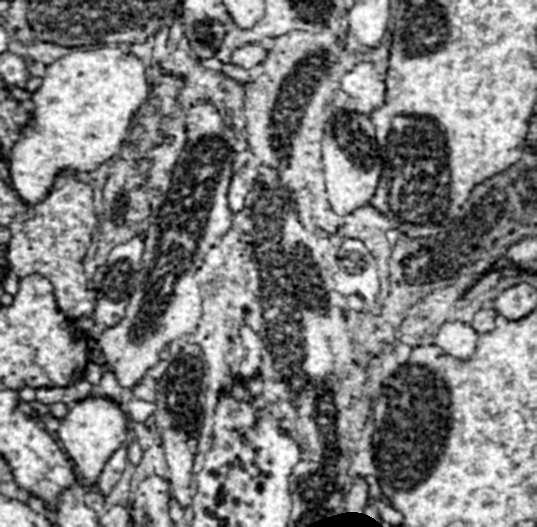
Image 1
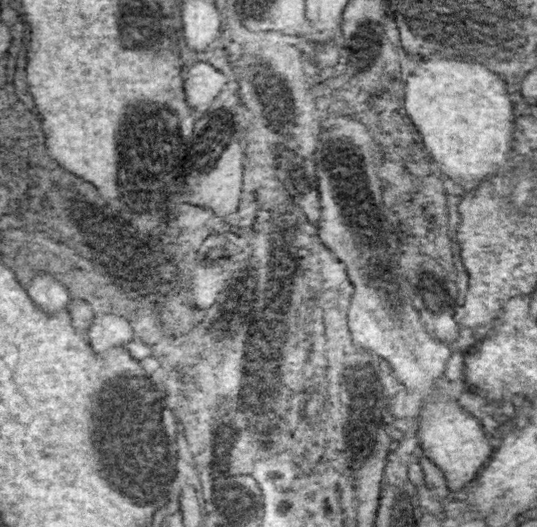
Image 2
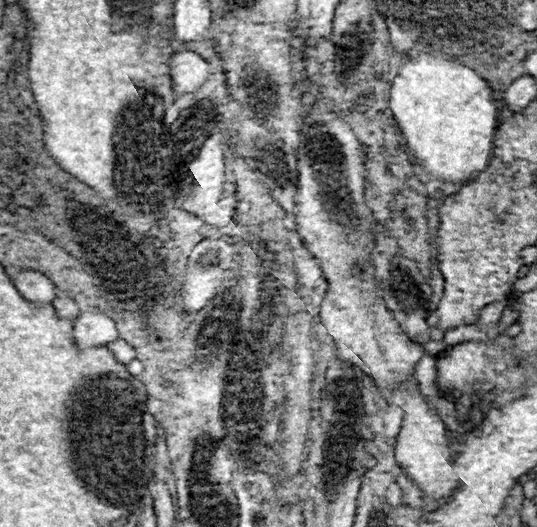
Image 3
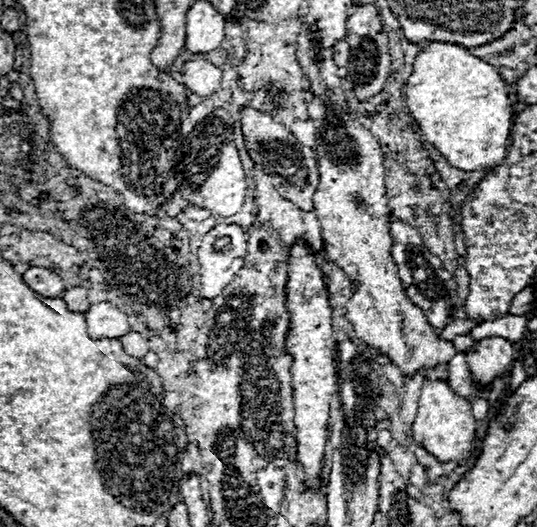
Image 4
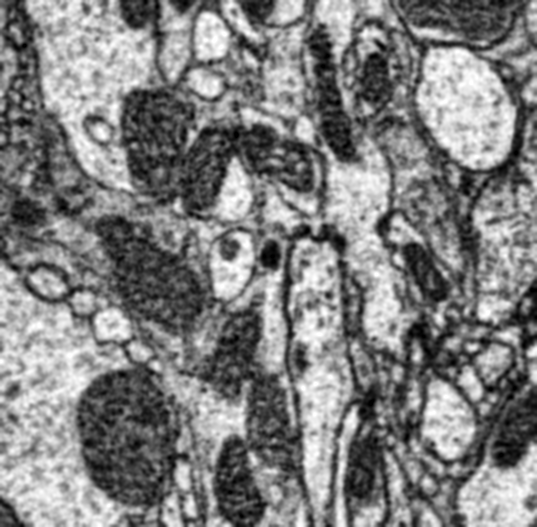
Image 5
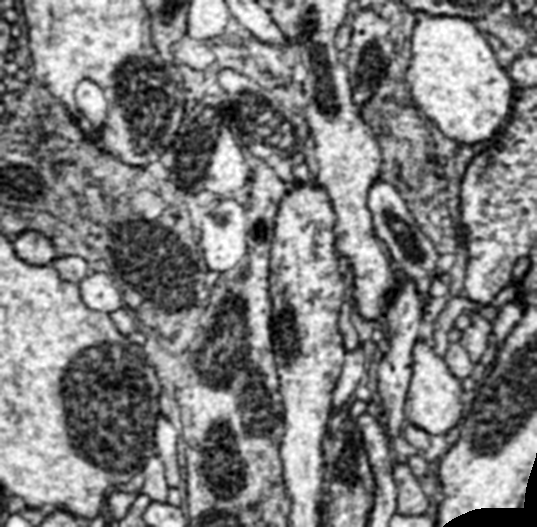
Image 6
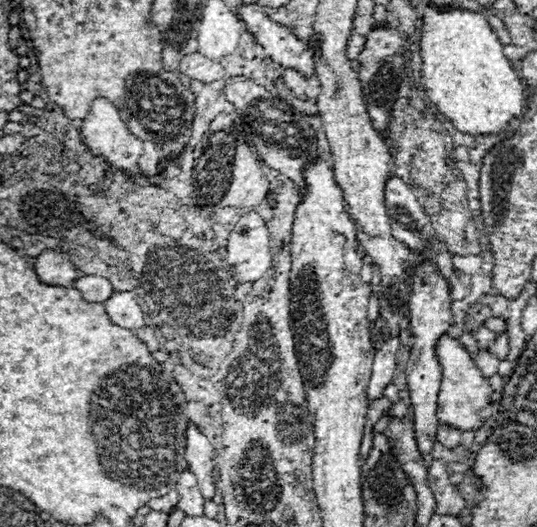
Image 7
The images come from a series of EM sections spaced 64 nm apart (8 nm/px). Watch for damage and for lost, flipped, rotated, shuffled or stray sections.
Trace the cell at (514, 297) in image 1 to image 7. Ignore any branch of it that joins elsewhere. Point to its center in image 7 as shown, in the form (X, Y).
(53, 268)

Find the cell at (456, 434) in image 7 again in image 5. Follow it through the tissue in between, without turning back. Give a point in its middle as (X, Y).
(434, 465)

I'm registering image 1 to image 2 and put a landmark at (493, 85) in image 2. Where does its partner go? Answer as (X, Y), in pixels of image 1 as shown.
(59, 68)

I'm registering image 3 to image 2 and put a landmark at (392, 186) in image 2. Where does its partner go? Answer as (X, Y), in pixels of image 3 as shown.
(373, 186)

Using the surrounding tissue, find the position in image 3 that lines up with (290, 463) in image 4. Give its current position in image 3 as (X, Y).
(270, 477)

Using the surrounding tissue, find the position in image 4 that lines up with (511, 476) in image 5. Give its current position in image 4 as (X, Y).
(504, 469)

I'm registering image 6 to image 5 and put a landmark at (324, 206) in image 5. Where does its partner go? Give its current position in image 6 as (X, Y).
(314, 181)

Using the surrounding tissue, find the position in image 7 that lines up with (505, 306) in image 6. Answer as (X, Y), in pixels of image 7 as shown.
(531, 304)

